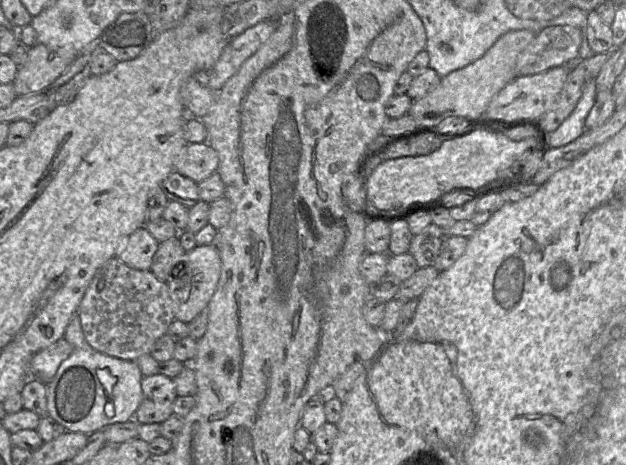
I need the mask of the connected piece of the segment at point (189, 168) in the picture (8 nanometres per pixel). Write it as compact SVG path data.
M188 143L175 157L174 169L197 184L217 171L218 154L208 143Z

